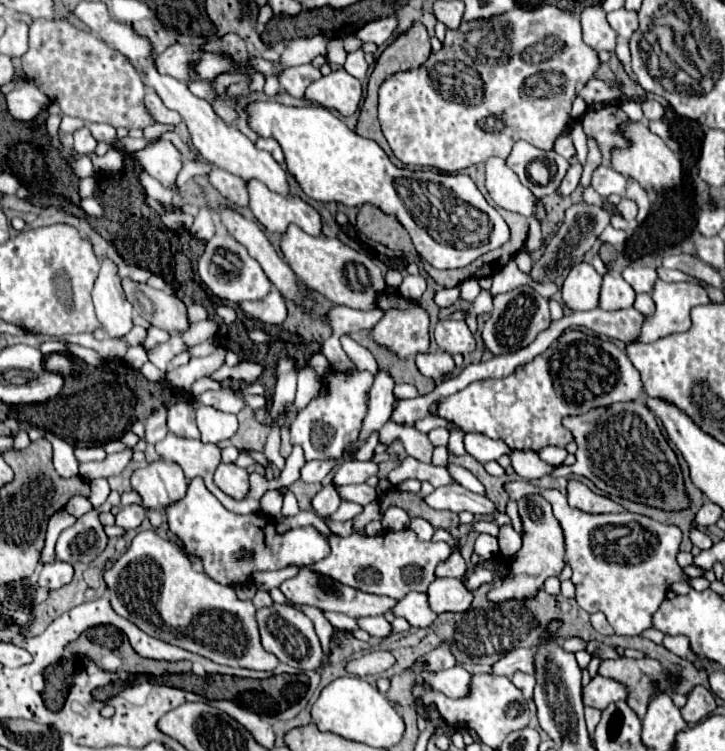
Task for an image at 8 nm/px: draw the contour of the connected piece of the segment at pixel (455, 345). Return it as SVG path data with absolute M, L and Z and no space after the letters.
M439 321L433 331L435 343L445 353L467 355L475 349L473 333L467 329L465 321Z

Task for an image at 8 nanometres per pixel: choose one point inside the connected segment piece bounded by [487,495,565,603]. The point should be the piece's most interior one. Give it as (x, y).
(541, 556)

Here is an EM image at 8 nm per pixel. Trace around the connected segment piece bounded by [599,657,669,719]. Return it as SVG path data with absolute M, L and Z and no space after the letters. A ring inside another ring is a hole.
M605 659L601 661L599 673L603 677L617 679L629 687L629 707L637 713L639 719L645 717L645 705L649 695L655 689L669 687L669 681L663 677L663 667L655 659ZM657 683L657 685L655 685Z

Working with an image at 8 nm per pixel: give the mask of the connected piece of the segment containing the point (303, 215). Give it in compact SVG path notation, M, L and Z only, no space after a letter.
M249 181L249 209L255 215L255 219L269 231L283 235L285 229L295 223L305 233L319 237L321 235L321 219L319 213L305 203L303 199L289 195L283 197L279 193L269 191L261 181Z

